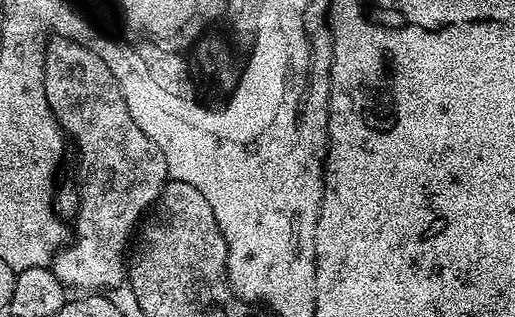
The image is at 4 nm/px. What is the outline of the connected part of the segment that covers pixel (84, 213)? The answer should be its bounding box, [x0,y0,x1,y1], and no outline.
[43,40,168,294]

